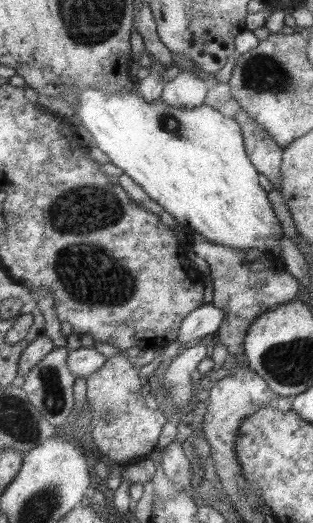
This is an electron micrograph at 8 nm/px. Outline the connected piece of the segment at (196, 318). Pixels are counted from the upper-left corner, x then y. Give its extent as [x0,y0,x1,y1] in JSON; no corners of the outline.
[177,303,224,348]

